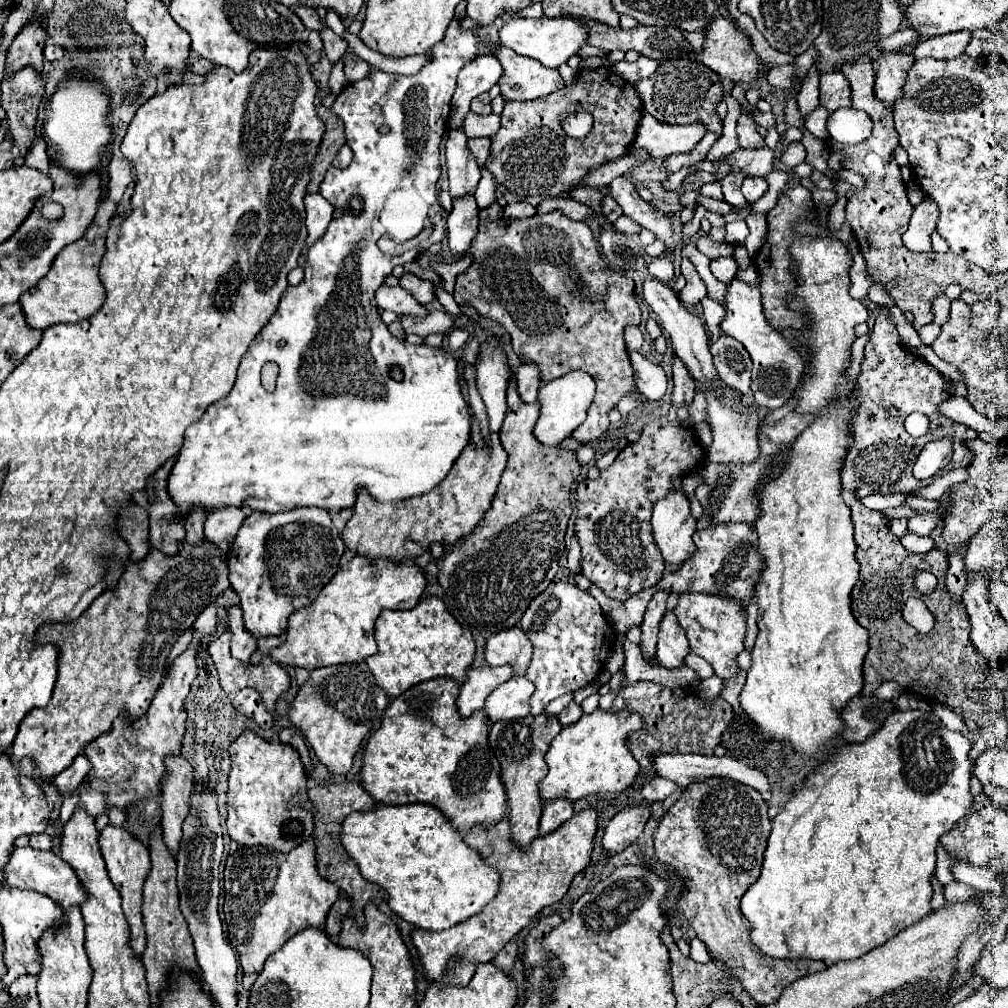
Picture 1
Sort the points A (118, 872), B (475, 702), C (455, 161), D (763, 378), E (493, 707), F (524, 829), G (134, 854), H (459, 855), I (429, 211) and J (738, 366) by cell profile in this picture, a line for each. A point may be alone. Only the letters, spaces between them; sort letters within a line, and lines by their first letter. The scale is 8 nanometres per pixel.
A G
B
C
D
E
F
H
I
J

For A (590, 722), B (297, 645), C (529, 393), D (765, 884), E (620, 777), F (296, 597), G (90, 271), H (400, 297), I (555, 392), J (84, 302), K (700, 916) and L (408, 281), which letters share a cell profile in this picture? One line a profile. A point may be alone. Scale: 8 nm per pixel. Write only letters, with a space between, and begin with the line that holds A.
A E
B
C
D
F
G J
H
I
K
L

